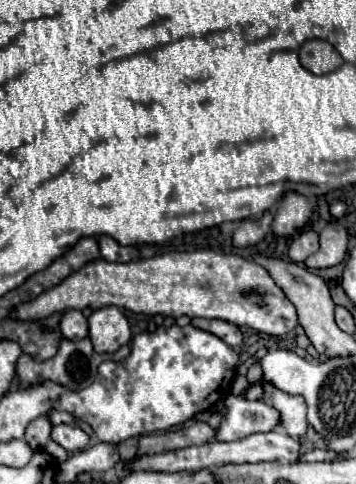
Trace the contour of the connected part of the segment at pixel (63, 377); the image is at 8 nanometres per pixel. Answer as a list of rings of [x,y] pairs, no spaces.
[[[83,338],[79,342],[63,340],[59,350],[57,350],[57,354],[53,358],[45,360],[45,362],[33,362],[33,358],[29,358],[27,354],[21,354],[19,360],[17,360],[17,378],[19,378],[19,382],[23,386],[25,384],[27,386],[35,386],[37,380],[51,380],[51,382],[55,382],[55,384],[59,384],[59,386],[63,386],[63,388],[67,388],[71,392],[81,392],[81,390],[85,390],[87,386],[93,384],[99,364],[109,362],[109,360],[111,362],[121,362],[121,360],[125,360],[129,356],[129,352],[131,352],[129,346],[121,346],[121,350],[117,350],[113,354],[97,354],[93,350],[89,338]]]

